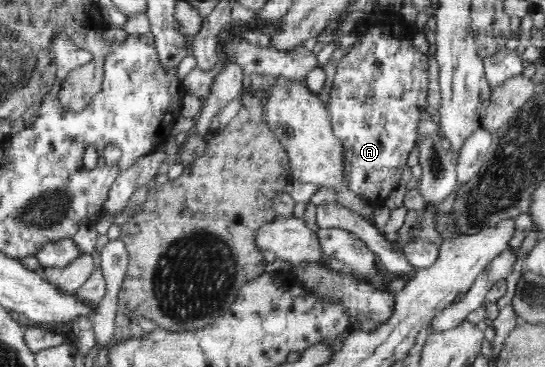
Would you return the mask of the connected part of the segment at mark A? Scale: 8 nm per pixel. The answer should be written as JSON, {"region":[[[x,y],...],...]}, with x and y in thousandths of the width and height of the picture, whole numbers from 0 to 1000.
{"region":[[[719,82],[708,93],[697,87],[697,98],[690,93],[694,87],[679,84],[673,109],[668,87],[640,131],[639,144],[628,153],[600,281],[613,365],[624,373],[635,401],[631,422],[642,471],[642,510],[657,531],[675,537],[686,559],[701,553],[730,510],[738,463],[749,447],[749,420],[765,392],[767,338],[774,332],[774,311],[783,305],[783,191],[789,185],[782,147],[767,136],[752,109],[723,104]]]}

